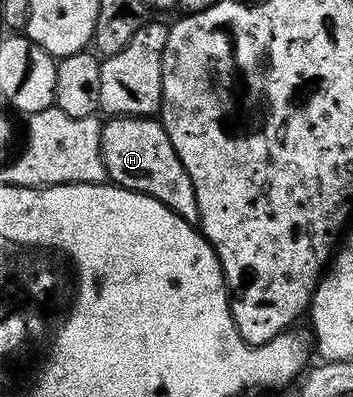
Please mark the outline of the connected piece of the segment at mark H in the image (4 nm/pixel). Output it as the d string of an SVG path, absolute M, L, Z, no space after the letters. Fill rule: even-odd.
M112 116L107 121L100 127L105 175L115 185L166 204L166 208L182 216L182 220L199 223L198 196L194 196L194 184L190 184L190 176L186 176L186 168L182 168L182 160L178 160L178 152L174 152L174 144L170 144L170 136L166 136L163 124L152 116Z

